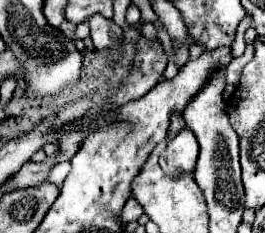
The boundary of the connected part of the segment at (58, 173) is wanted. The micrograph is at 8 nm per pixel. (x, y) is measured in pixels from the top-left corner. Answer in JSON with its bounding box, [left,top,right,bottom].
[48,161,70,185]

